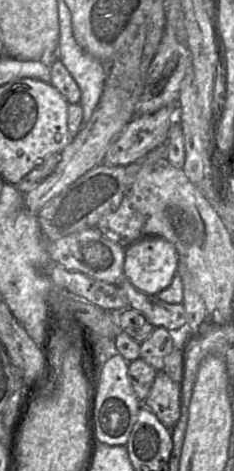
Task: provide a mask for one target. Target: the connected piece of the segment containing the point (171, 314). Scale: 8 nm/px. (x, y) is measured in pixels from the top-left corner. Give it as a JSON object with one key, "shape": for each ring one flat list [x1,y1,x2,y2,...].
{"shape":[[127,278,118,286,128,300,128,307,146,316,154,328,162,327,169,331,181,328,186,323,183,304,169,304,156,295,149,295,135,288]]}

